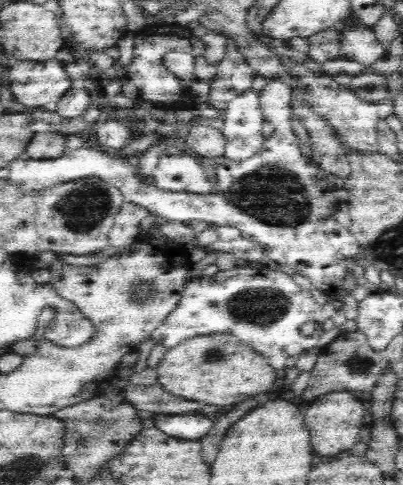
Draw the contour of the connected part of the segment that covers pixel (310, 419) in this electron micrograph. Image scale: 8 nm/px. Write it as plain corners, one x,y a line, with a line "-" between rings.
334,391
320,395
305,411
305,423
311,431
311,447
318,460
332,459
337,453
351,449
359,443
359,432
364,426
363,416
366,414
363,401
357,400
350,392

